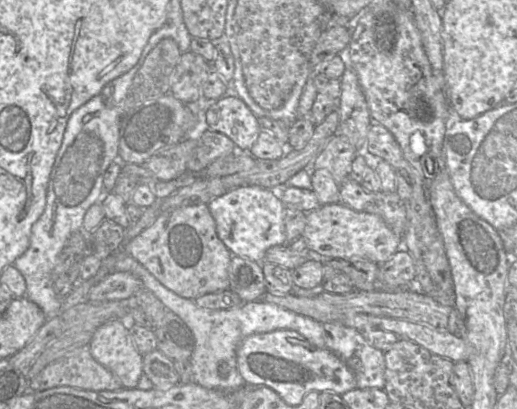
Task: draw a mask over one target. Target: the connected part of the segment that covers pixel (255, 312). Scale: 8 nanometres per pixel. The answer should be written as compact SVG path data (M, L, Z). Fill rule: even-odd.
M117 252L102 261L108 271L127 272L138 278L143 287L151 291L167 310L180 317L190 328L195 339L194 351L189 359L192 366L193 382L203 388L231 392L241 389L246 384L237 369L237 349L244 338L253 334L275 330L293 330L317 348L327 348L323 323L310 317L263 301L244 302L230 309L207 310L197 306L193 300L183 298L167 289L143 265L126 252ZM220 362L225 362L229 367L229 372L225 378L218 374Z

